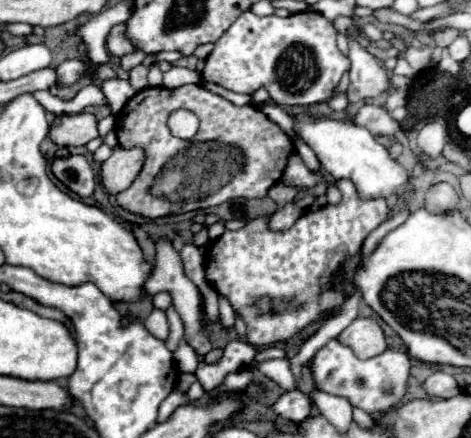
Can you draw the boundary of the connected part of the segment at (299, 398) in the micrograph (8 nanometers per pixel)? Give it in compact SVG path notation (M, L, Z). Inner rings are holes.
M292 390L292 392L286 392L278 398L278 402L274 404L274 410L286 418L286 420L292 420L292 422L302 422L304 418L310 416L310 410L312 410L312 400L302 392L302 390Z

